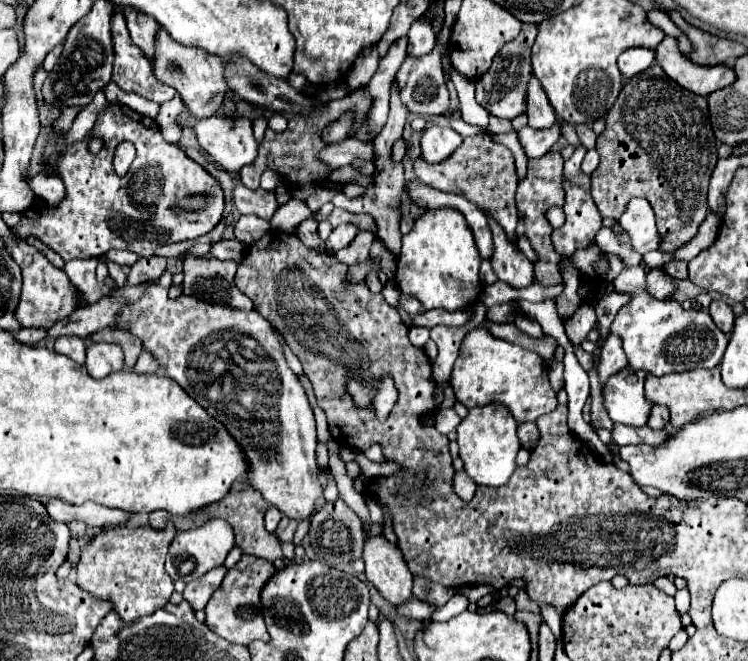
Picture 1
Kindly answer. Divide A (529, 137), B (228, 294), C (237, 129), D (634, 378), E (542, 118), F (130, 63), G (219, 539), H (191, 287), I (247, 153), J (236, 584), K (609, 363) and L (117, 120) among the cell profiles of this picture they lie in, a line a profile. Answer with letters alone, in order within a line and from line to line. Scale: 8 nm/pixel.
A
B H
C I
D
E
F
G
J
K
L

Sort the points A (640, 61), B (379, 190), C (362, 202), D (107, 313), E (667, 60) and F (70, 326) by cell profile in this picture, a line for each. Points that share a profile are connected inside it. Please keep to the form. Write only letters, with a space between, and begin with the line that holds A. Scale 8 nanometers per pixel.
A
B C
D F
E

